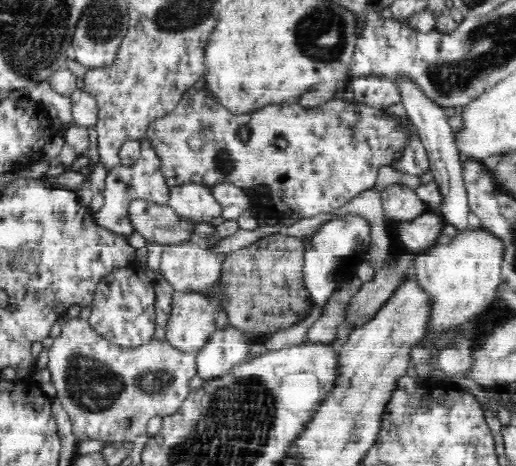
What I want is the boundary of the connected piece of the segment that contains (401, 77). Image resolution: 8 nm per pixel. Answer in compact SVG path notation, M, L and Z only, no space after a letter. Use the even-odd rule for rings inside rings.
M398 74L394 75L393 79L409 119L418 128L421 140L424 142L424 147L430 157L431 172L434 174L435 182L439 185L444 196L444 205L440 212L448 220L448 223L457 226L458 230L466 229L468 227L469 203L462 179L459 148L455 133L448 123L448 114L444 113L444 108L424 94L422 86L411 75Z

